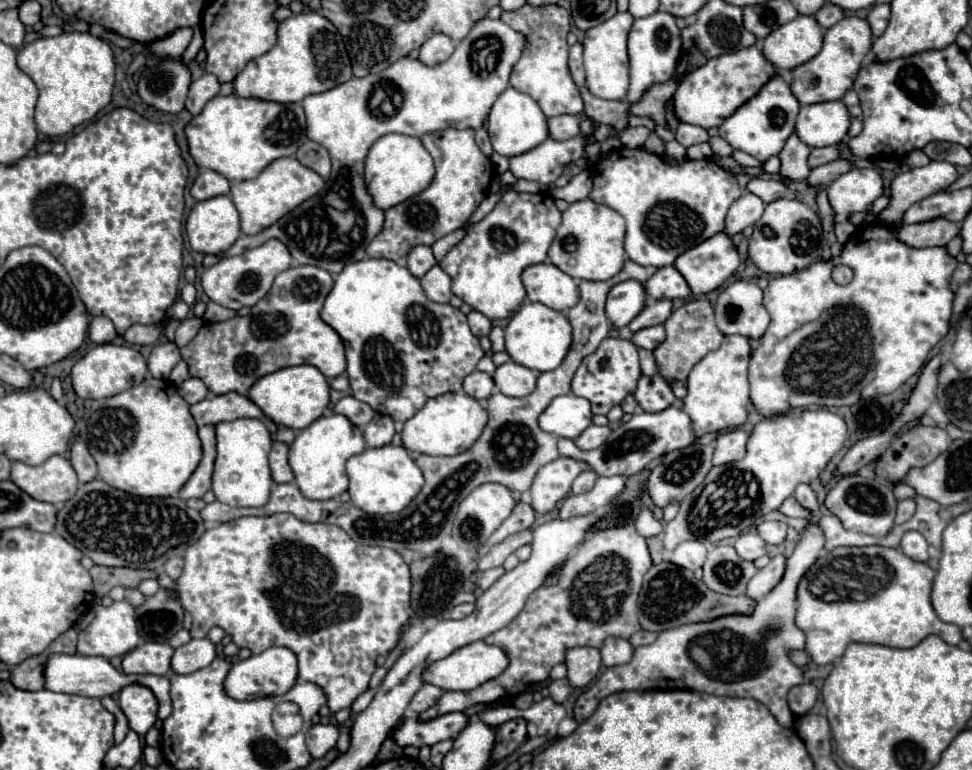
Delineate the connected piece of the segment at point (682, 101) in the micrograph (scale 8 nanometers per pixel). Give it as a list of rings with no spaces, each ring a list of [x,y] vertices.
[[[758,46],[742,48],[740,52],[730,52],[728,56],[710,58],[704,66],[686,72],[672,96],[674,100],[674,116],[680,122],[696,124],[702,128],[720,126],[724,118],[728,118],[744,100],[750,100],[760,86],[774,76],[776,68],[762,56]]]

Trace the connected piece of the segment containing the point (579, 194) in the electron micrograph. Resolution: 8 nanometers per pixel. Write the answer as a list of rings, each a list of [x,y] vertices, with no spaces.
[[[582,170],[580,174],[572,176],[572,180],[564,188],[552,188],[550,196],[554,200],[566,200],[568,204],[572,204],[588,198],[590,190],[592,190],[592,174],[588,170]]]

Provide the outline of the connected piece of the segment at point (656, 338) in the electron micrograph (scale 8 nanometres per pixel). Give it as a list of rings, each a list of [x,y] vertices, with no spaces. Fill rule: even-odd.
[[[660,324],[650,326],[650,328],[642,328],[632,334],[632,342],[638,348],[646,348],[646,350],[654,350],[662,340],[664,340],[664,326],[660,326]]]

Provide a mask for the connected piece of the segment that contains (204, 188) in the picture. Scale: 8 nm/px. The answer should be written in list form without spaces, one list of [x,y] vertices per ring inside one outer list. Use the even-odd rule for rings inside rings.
[[[200,170],[190,188],[190,194],[194,200],[208,200],[220,194],[228,194],[228,190],[230,190],[230,184],[224,176],[212,170]]]

